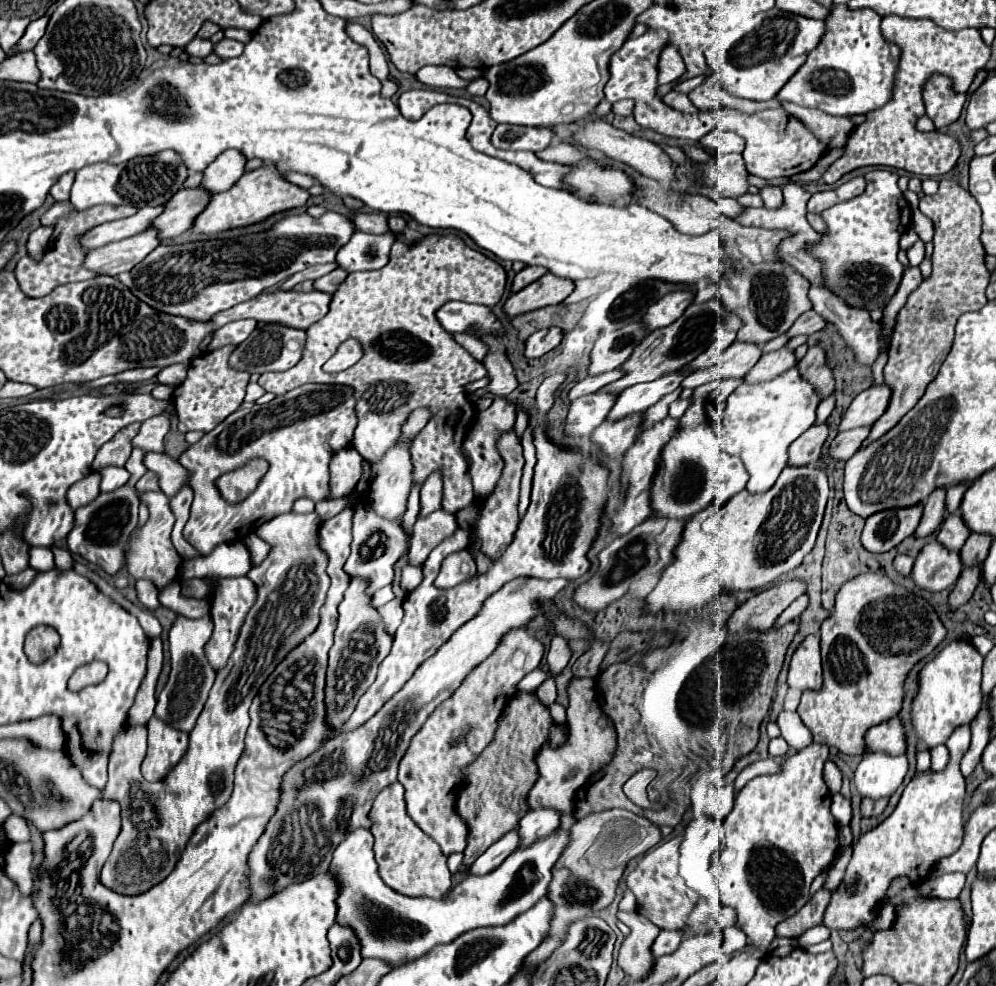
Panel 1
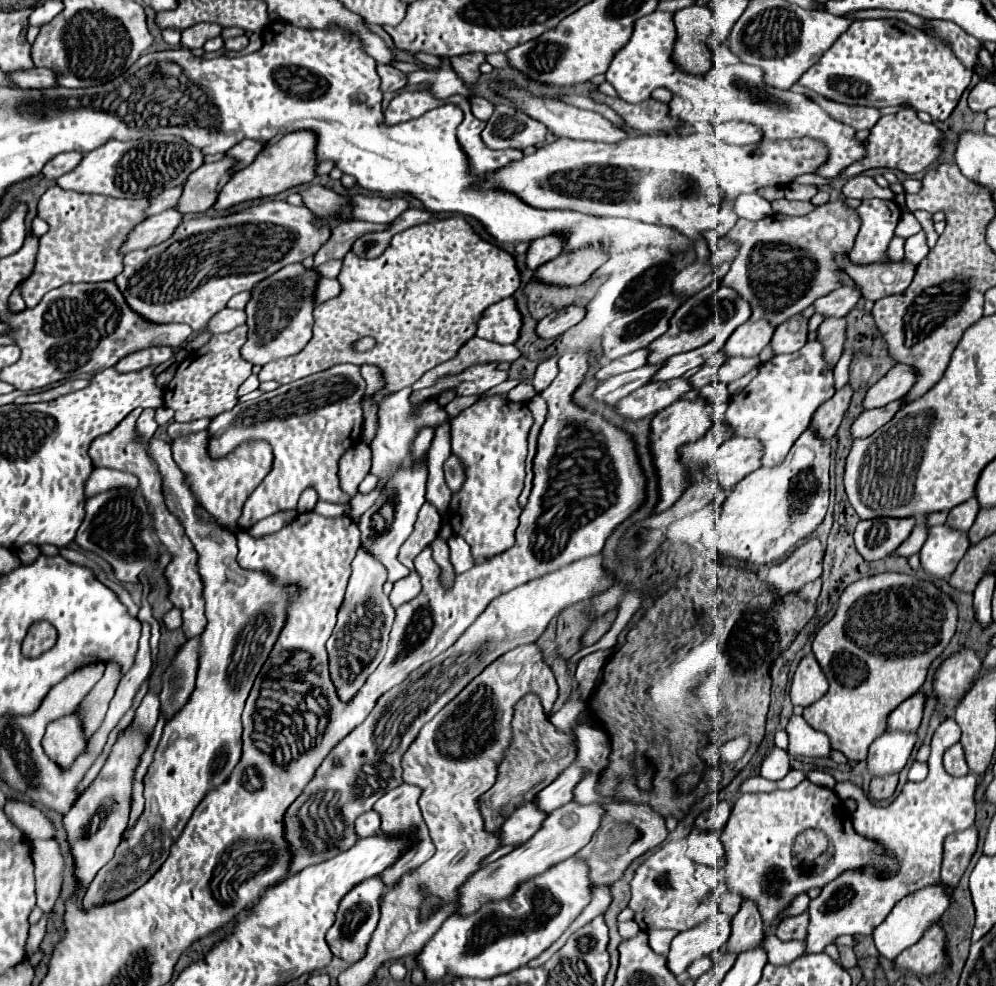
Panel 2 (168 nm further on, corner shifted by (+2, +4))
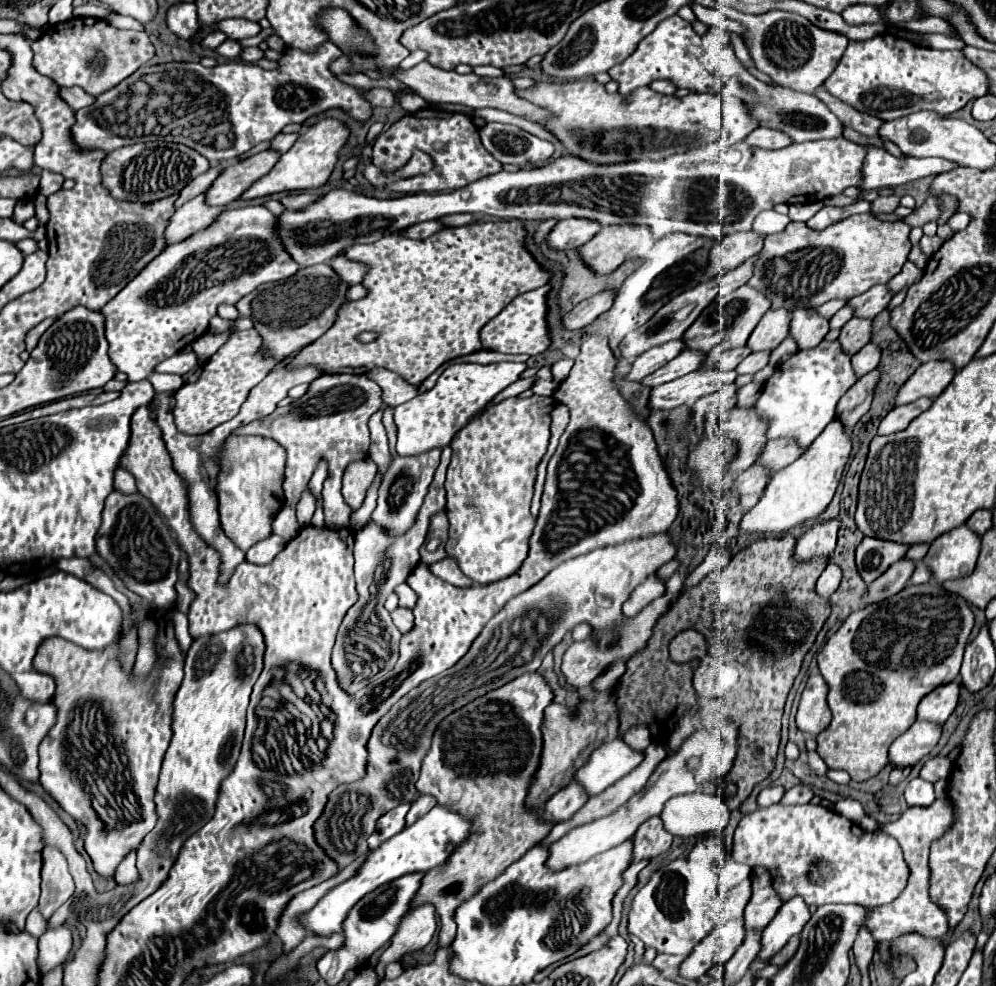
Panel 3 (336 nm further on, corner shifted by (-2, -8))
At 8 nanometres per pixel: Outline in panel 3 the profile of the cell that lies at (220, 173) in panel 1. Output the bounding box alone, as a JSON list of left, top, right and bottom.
[270,132,300,152]

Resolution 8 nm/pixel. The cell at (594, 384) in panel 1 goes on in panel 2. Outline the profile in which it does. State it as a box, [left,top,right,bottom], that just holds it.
[596,348,648,380]

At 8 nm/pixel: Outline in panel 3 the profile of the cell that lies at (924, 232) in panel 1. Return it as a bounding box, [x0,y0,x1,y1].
[948,212,970,232]

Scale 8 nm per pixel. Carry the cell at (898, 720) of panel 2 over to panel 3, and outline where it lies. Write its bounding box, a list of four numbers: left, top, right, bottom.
[918,680,960,724]

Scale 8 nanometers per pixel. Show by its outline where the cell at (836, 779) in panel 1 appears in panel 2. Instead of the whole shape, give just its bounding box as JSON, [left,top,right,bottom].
[806,770,836,788]

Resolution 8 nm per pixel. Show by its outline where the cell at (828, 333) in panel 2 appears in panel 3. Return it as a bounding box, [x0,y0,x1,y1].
[838,318,872,354]

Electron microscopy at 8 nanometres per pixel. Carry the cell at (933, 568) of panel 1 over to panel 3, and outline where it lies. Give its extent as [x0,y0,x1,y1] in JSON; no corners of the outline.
[924,526,980,582]

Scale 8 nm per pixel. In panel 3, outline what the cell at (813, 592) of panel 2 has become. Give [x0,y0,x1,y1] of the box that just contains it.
[816,560,842,598]

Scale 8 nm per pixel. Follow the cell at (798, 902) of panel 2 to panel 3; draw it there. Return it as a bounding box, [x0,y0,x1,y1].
[750,896,810,970]

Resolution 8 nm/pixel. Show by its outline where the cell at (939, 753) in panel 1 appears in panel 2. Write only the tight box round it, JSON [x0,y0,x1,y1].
[908,762,928,782]

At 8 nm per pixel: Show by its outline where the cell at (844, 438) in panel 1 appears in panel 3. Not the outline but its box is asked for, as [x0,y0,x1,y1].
[878,398,932,434]

